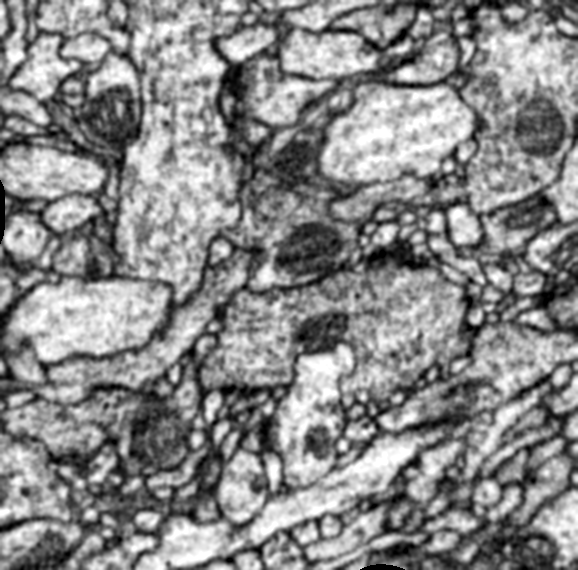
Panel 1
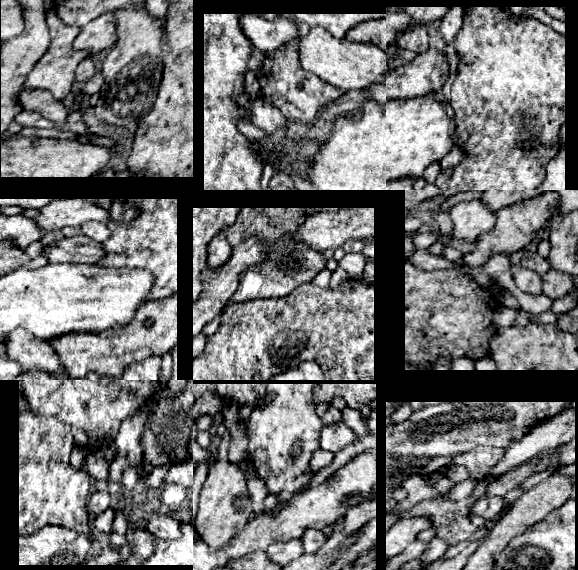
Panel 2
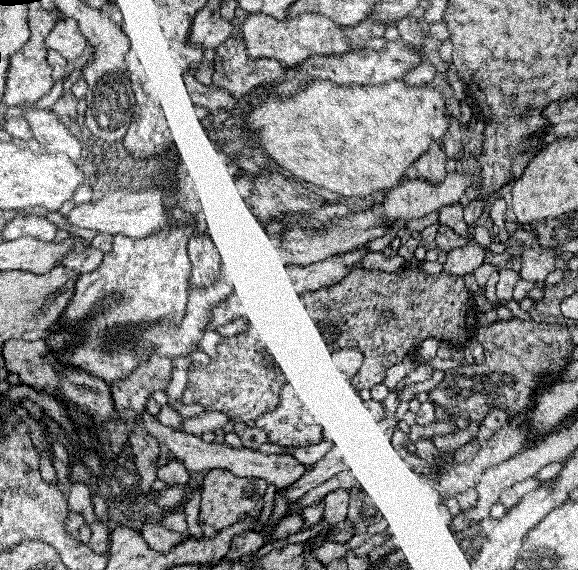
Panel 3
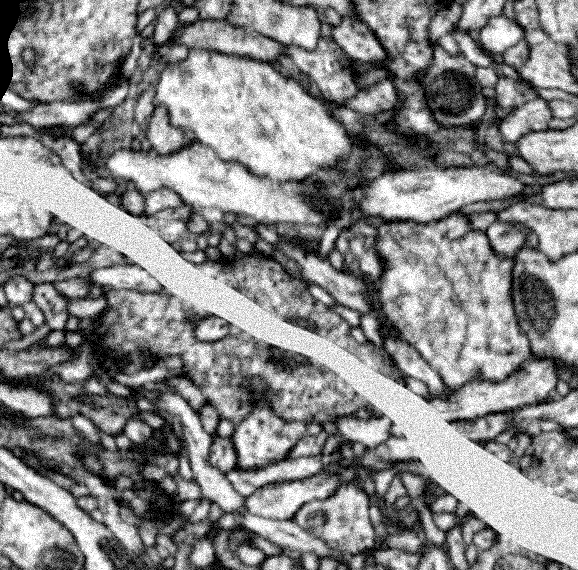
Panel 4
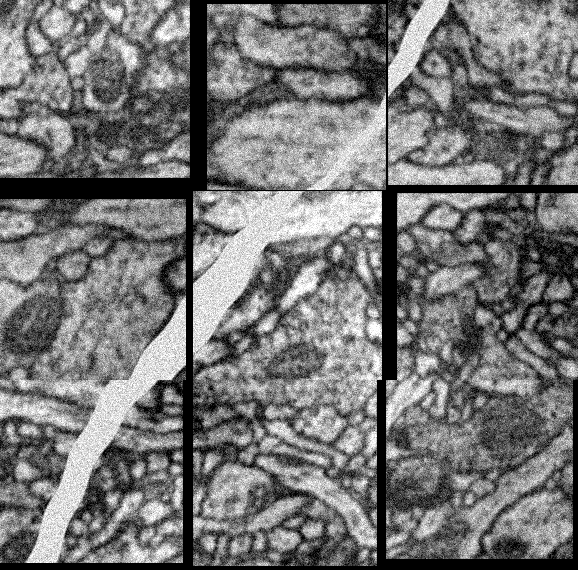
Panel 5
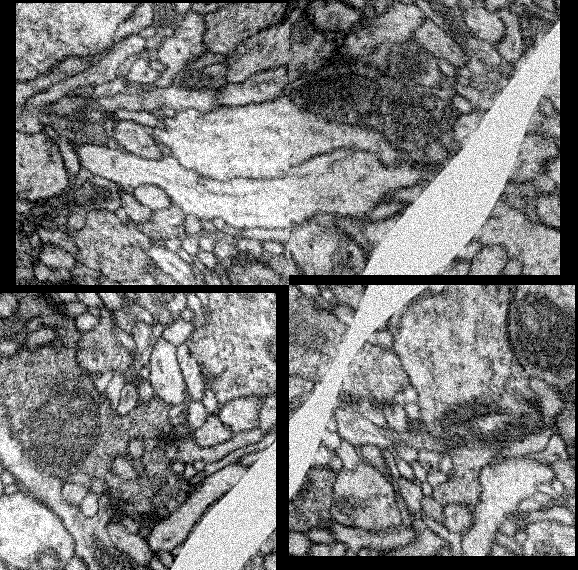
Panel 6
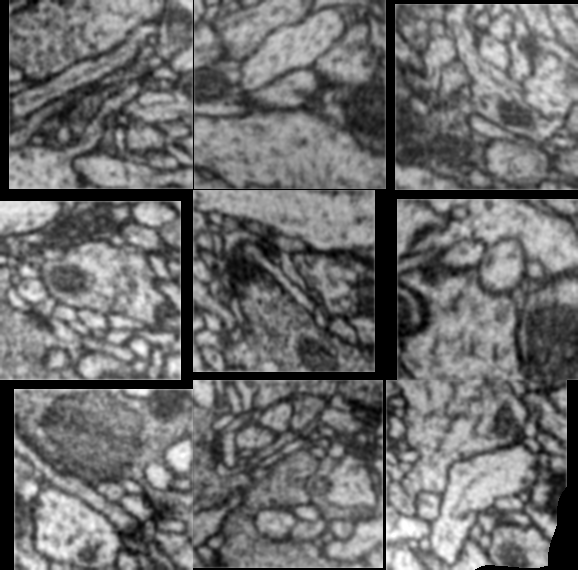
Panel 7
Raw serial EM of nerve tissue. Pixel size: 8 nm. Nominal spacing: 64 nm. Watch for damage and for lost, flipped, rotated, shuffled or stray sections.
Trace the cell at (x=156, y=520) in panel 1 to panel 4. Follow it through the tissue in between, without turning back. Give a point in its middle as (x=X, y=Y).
(x=405, y=563)

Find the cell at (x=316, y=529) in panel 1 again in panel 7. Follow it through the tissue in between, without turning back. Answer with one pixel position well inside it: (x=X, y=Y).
(x=307, y=531)

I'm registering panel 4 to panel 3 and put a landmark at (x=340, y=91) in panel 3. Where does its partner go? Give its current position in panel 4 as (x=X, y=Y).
(x=235, y=58)

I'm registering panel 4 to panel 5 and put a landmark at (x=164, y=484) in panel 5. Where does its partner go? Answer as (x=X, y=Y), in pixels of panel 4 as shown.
(x=409, y=517)

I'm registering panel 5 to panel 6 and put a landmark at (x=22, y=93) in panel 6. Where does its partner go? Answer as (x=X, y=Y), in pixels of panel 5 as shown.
(x=568, y=103)

